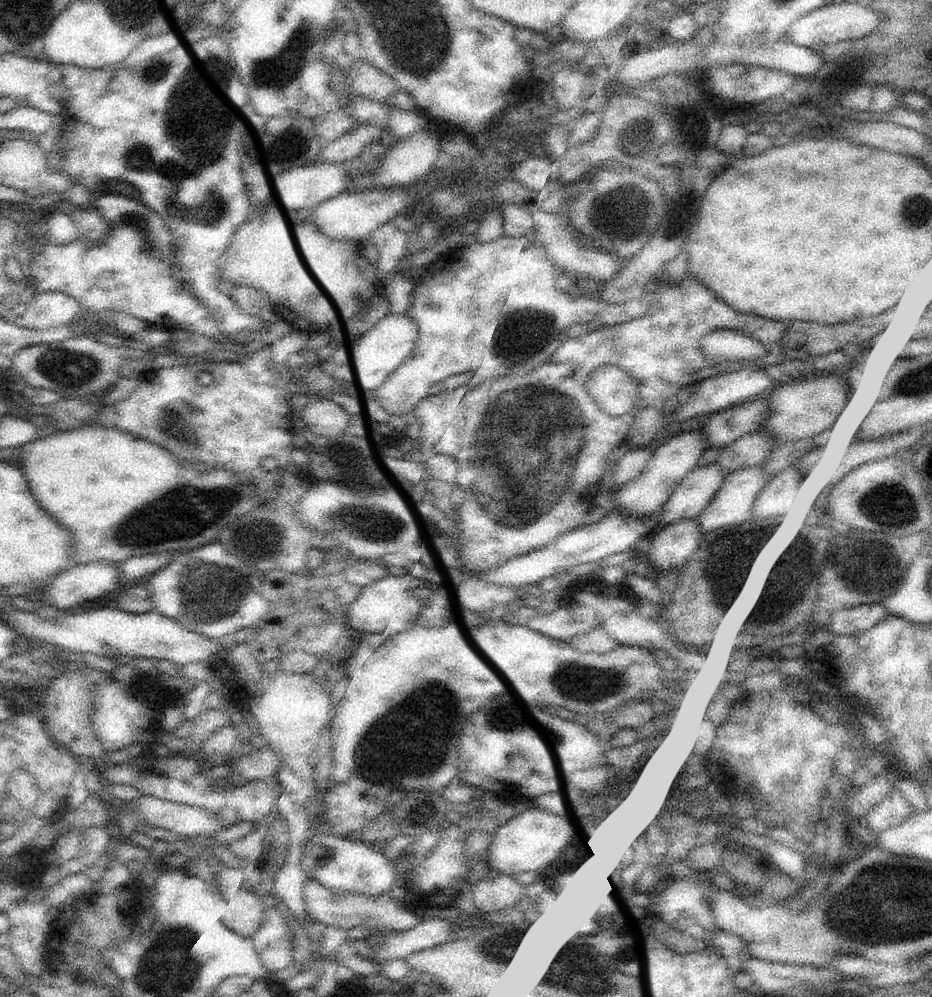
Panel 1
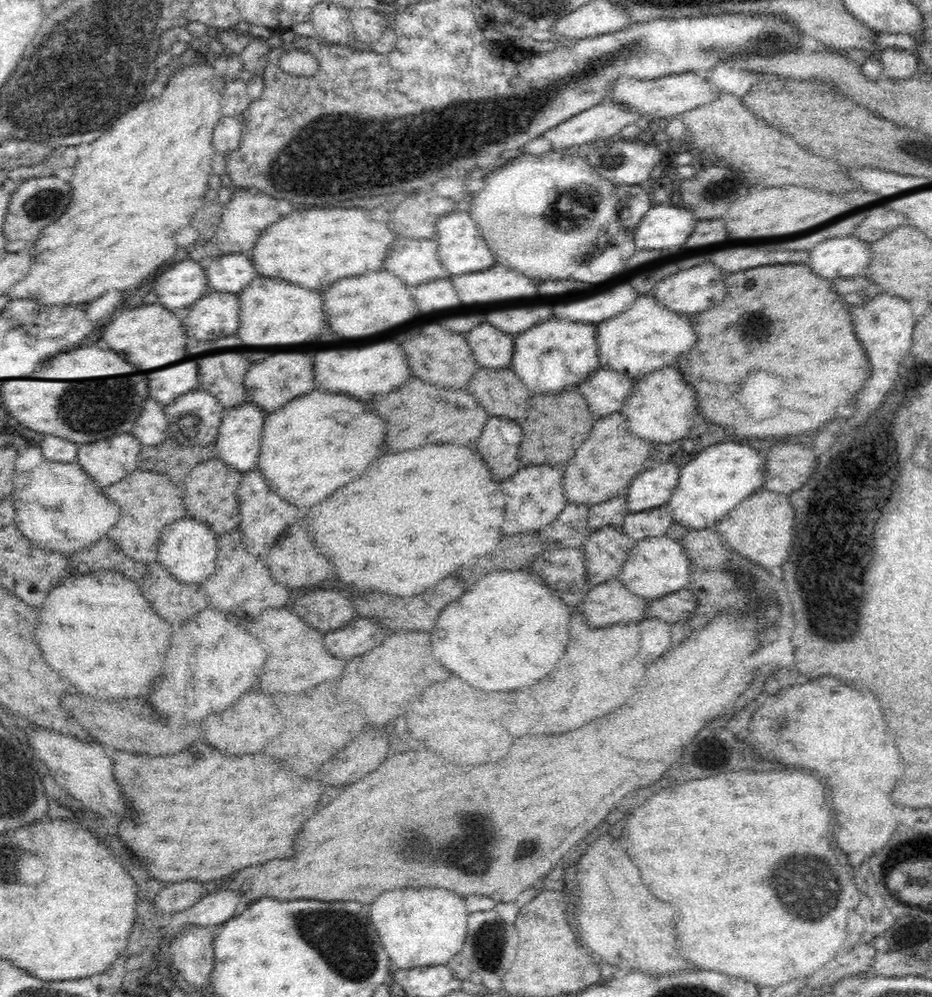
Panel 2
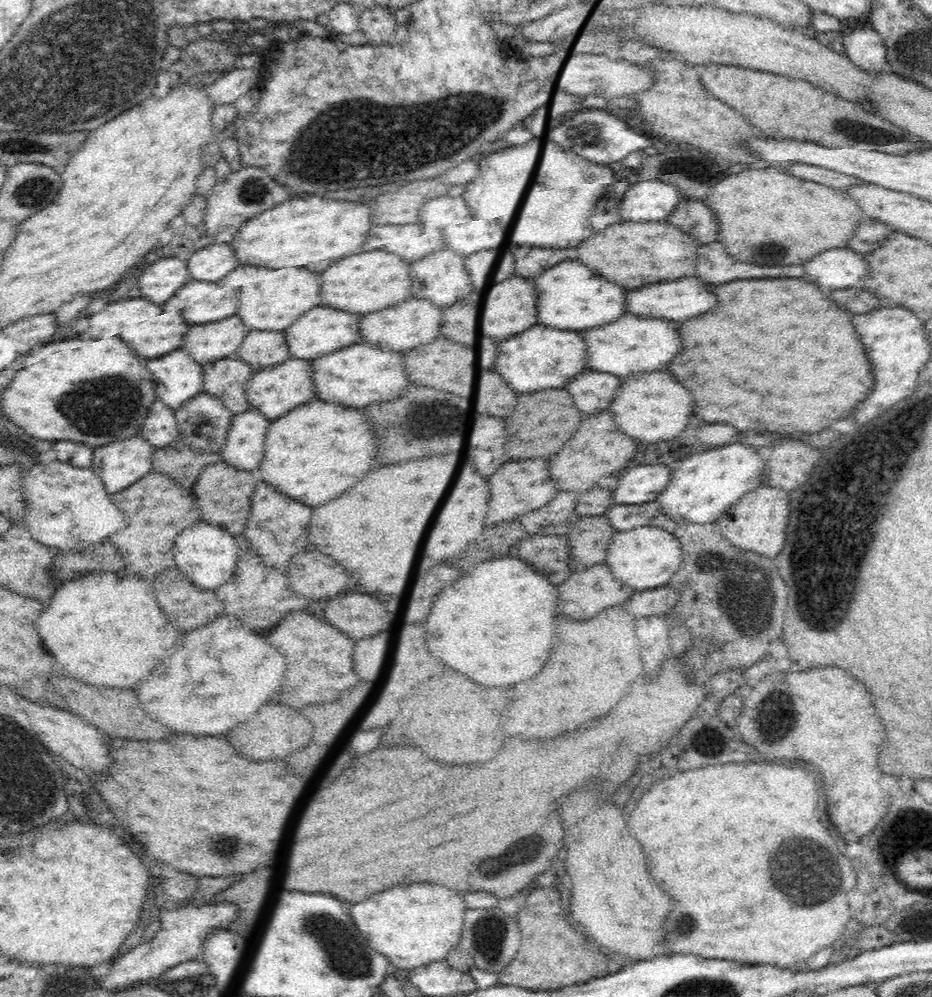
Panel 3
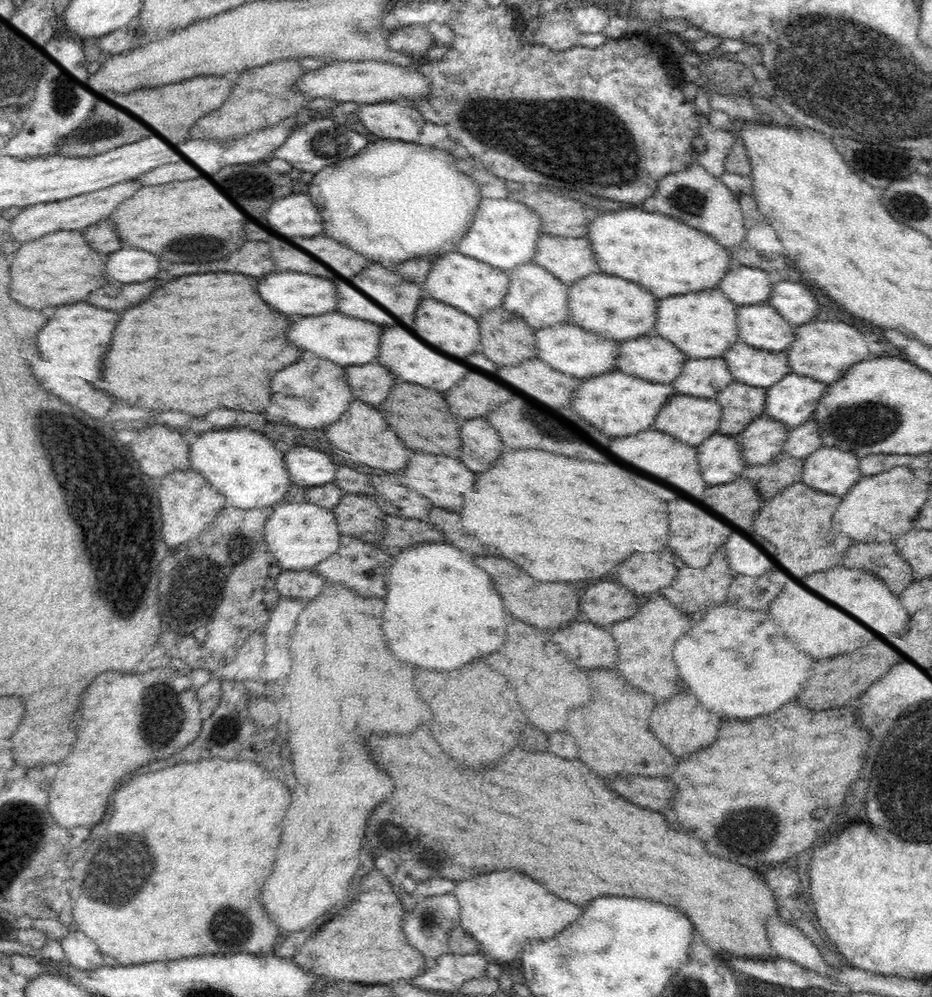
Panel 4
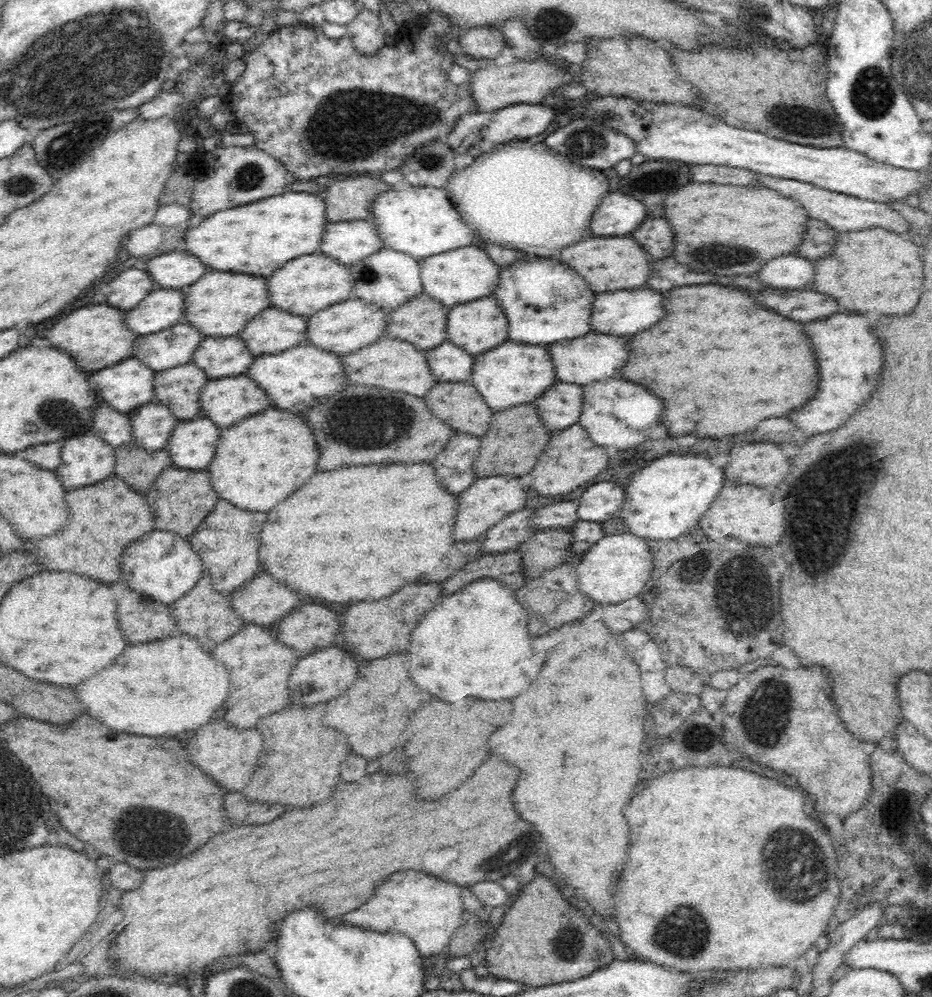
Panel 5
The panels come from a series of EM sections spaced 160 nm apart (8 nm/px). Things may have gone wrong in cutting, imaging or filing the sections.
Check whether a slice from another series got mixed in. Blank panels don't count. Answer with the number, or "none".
1

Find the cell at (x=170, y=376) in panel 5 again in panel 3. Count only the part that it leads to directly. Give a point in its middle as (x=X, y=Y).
(x=229, y=378)

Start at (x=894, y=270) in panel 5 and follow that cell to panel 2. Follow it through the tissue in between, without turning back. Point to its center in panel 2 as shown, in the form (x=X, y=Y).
(x=903, y=260)

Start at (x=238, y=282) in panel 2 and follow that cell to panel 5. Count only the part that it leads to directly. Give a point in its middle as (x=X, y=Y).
(x=176, y=270)

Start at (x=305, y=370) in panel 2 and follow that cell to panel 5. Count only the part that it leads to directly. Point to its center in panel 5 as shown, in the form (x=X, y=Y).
(x=226, y=401)

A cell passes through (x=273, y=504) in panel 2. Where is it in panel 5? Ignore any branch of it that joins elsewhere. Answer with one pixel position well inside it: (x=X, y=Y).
(x=226, y=541)

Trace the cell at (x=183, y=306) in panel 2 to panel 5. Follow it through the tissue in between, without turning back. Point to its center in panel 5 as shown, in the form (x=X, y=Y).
(x=134, y=285)

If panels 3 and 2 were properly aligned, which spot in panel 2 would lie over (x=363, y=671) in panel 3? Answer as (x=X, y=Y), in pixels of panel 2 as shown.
(x=324, y=668)

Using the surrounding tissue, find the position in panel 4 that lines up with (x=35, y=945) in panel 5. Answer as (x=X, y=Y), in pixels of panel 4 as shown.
(x=881, y=947)

